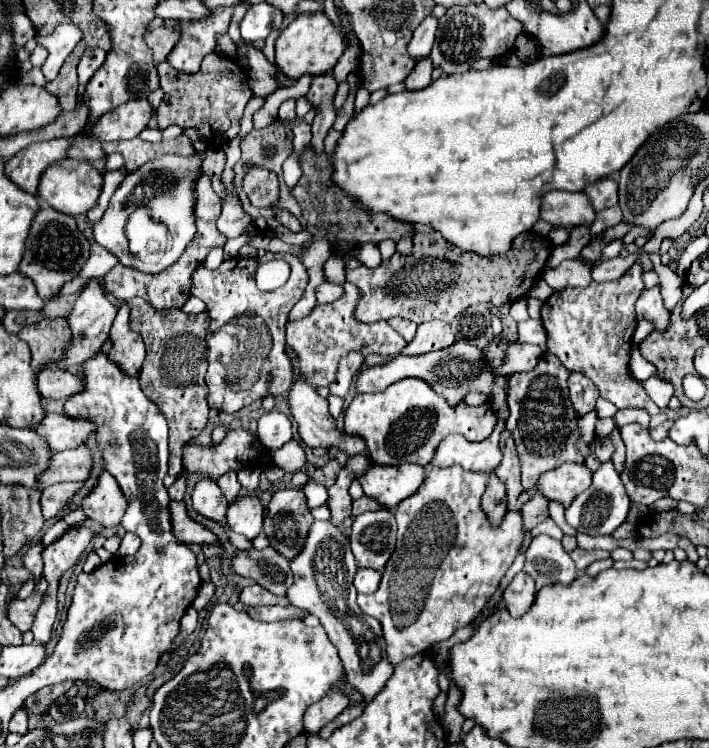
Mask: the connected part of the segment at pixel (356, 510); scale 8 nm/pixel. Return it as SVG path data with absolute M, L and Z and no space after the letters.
M363 496L359 500L353 500L353 516L359 516L359 514L363 514L367 510L381 510L381 508L383 506L379 506L375 500L371 500L367 496Z

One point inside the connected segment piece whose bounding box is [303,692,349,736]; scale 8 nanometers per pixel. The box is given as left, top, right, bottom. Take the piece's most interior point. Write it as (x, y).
(318, 714)

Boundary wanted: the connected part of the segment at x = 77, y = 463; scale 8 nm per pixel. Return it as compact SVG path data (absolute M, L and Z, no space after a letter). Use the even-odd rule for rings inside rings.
M79 446L77 450L57 452L51 458L51 466L41 476L41 488L51 486L55 482L73 482L87 480L91 474L93 456L87 446Z

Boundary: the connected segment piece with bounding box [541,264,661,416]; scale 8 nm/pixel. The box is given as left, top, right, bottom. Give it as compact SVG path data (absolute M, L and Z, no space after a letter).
M633 264L631 270L615 282L591 282L587 288L565 288L553 292L543 308L541 318L547 330L547 348L561 364L571 372L583 372L595 382L601 398L621 408L645 408L651 416L661 408L649 398L643 384L631 376L629 356L633 346L633 332L637 326L635 300L643 292L641 264Z

